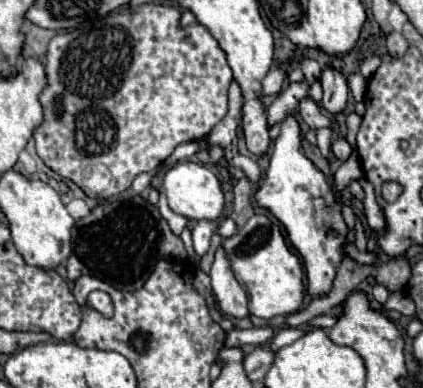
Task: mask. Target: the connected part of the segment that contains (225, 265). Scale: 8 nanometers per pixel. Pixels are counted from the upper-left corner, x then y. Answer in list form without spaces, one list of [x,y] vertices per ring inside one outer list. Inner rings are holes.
[[[220,247],[216,251],[212,269],[210,269],[210,279],[212,279],[212,289],[218,301],[218,307],[224,315],[234,317],[234,319],[244,319],[248,317],[248,299],[244,289],[238,285],[238,281],[234,279],[232,271],[230,271],[230,263],[224,255],[224,249]]]

